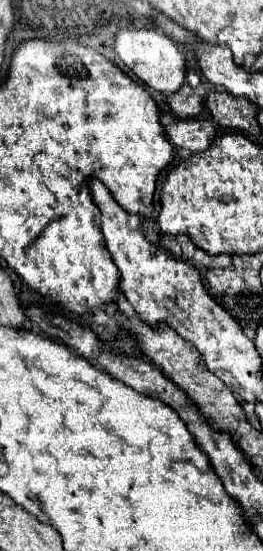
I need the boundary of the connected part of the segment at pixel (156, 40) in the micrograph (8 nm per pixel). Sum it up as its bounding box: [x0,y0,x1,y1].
[115,30,187,94]

